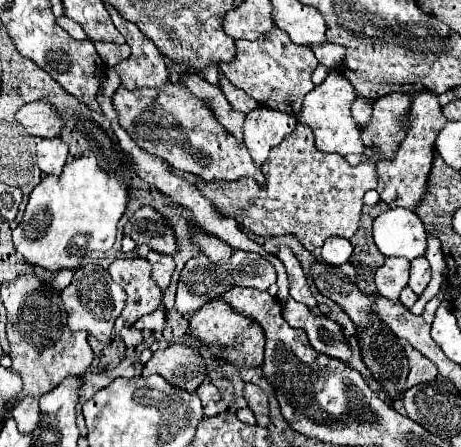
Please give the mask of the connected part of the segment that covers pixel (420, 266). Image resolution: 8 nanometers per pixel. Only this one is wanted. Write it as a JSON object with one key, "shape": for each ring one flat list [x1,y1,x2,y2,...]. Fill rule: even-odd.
{"shape":[[415,259,411,261,411,279,409,279,409,287,415,291,417,297,423,295,427,283,431,279,431,269,429,269,429,261,423,259]]}

